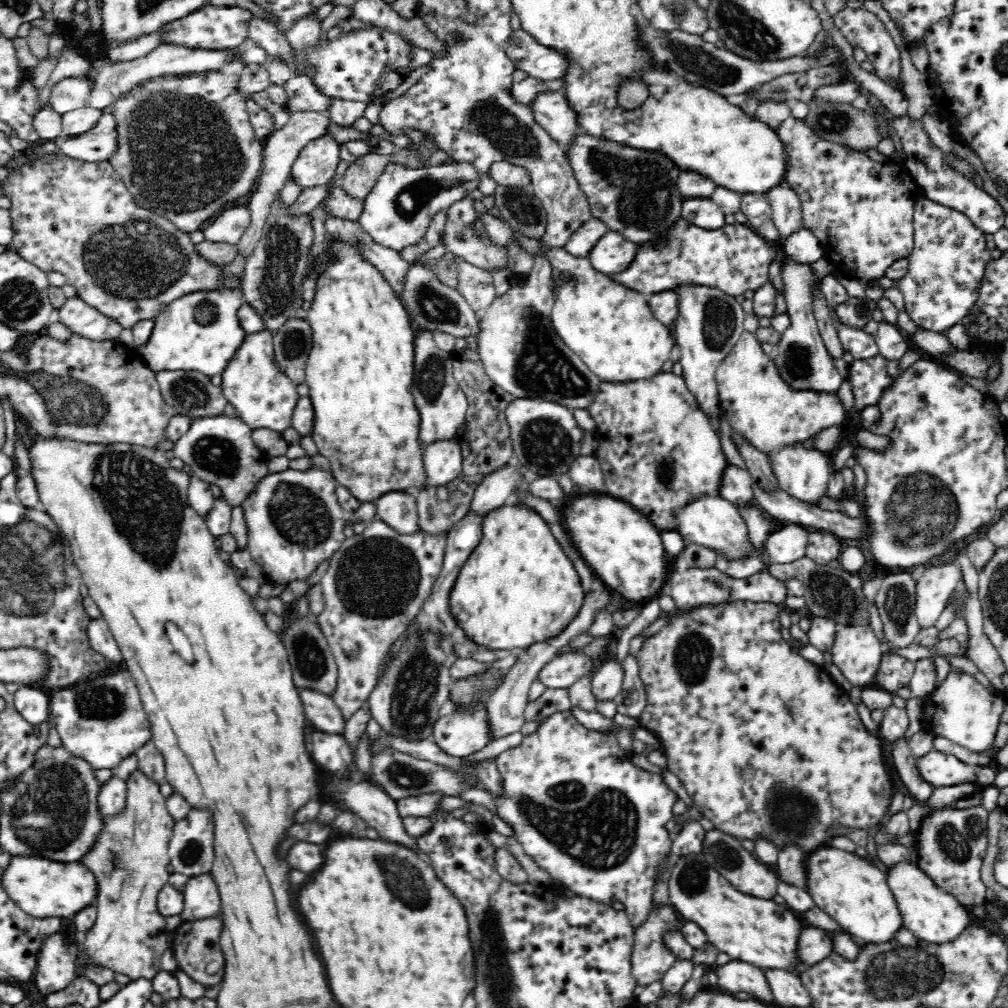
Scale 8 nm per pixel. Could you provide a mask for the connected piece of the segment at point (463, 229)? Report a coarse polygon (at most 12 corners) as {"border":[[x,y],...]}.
{"border":[[472,198],[453,203],[448,253],[487,271],[508,267],[506,246],[480,239]]}

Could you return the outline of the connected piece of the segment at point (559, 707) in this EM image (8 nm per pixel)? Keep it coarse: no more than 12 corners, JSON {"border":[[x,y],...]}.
{"border":[[547,688],[529,702],[521,733],[534,734],[546,718],[570,711],[568,689]]}

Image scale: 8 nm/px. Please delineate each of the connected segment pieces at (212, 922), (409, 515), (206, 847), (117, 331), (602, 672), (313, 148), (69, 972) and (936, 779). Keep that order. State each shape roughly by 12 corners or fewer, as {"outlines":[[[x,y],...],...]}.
{"outlines":[[[220,919],[183,921],[170,936],[178,968],[221,984]],[[414,494],[375,501],[380,521],[400,534],[418,532]],[[191,808],[168,844],[174,873],[210,873],[214,818]],[[78,296],[51,318],[75,335],[116,341],[123,330]],[[606,661],[592,675],[596,701],[621,691],[623,666]],[[328,134],[308,142],[291,166],[303,188],[330,182],[341,145]],[[62,932],[44,940],[33,982],[43,996],[77,975]],[[935,749],[917,758],[935,787],[978,784],[975,765]]]}

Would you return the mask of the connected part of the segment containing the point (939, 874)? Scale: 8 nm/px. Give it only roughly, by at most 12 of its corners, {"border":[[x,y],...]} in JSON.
{"border":[[929,812],[918,867],[965,907],[991,896],[981,879],[989,813]]}

